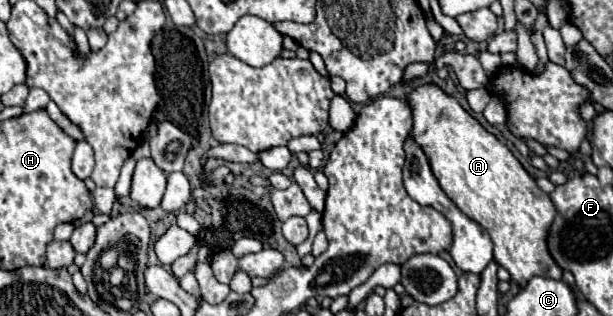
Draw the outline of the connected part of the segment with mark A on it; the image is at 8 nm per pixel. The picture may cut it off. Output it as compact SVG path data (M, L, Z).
M427 84L413 90L409 94L409 106L413 108L413 136L421 146L425 146L425 152L429 154L431 170L439 186L467 218L481 224L489 232L495 246L493 248L495 262L503 266L511 274L511 280L517 282L521 288L533 276L547 276L559 280L563 270L553 260L547 244L549 228L557 214L551 196L537 186L537 182L525 172L521 162L507 150L505 144L501 144L493 134L489 134L471 114L467 114L461 108L461 104L453 96L445 94L441 88Z

